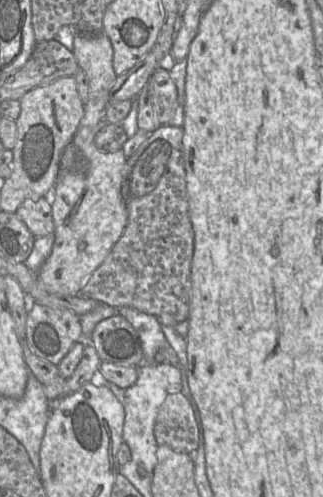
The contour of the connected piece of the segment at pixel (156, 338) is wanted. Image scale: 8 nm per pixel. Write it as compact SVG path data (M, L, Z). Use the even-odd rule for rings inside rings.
M126 306L118 308L118 314L137 331L143 349L144 365L158 364L155 362L156 353L169 345L158 318Z

